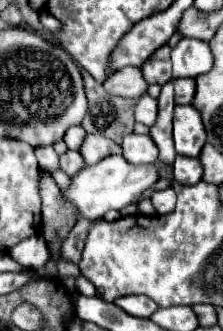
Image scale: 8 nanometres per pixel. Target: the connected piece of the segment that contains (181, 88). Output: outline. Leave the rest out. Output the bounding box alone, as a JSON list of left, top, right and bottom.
[174,78,196,104]

